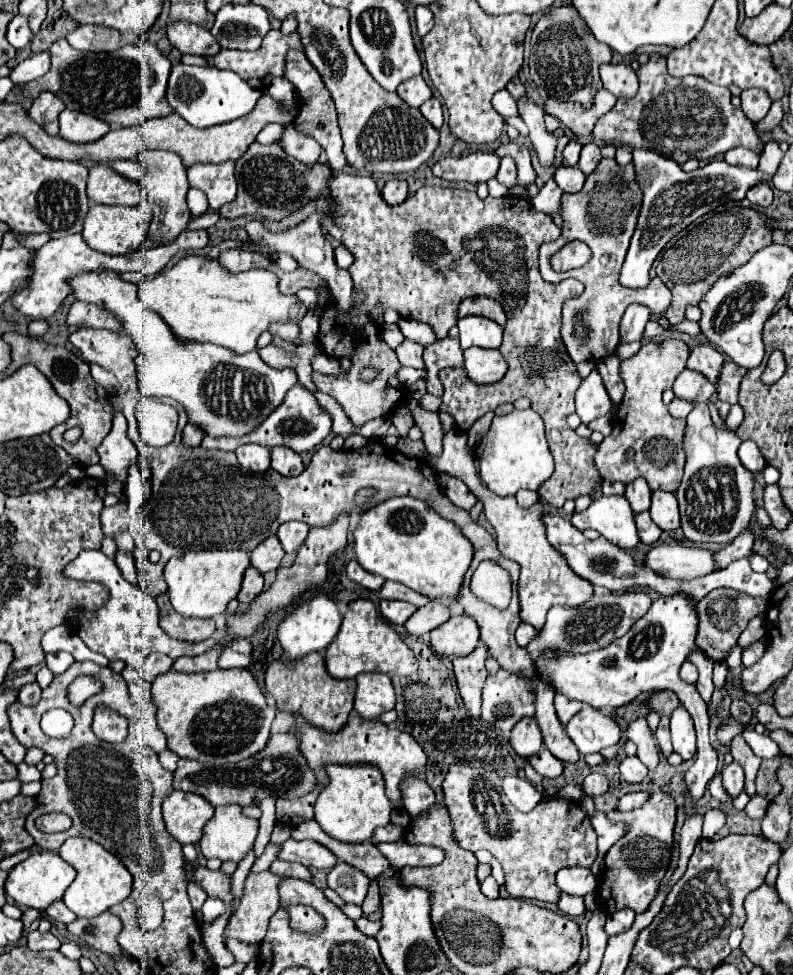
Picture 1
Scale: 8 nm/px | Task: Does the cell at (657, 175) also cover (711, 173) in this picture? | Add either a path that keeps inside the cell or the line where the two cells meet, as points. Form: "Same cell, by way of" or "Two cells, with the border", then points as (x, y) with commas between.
Same cell, by way of (670, 179)

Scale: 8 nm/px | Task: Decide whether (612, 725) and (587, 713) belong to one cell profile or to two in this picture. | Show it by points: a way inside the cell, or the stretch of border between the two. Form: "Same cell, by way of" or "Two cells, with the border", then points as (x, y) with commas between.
Same cell, by way of (600, 720)

